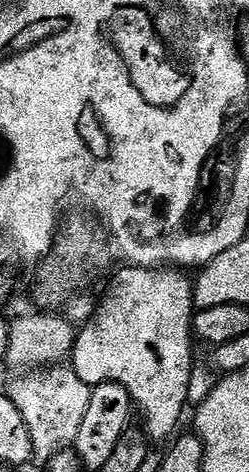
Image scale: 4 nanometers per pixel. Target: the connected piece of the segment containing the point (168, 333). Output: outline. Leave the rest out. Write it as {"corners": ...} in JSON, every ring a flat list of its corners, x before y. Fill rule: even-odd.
{"corners":[[149,266,122,267,111,278,95,318,76,333,69,366,89,387,102,382,119,382,131,397,134,409,143,417,141,429,148,439,166,443,180,429,183,409,191,394,191,342,193,343,193,282,186,273,175,268]]}

